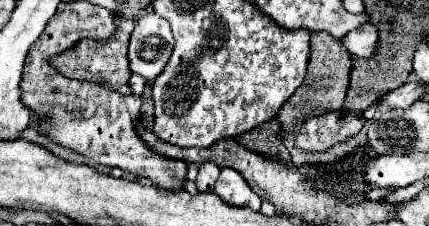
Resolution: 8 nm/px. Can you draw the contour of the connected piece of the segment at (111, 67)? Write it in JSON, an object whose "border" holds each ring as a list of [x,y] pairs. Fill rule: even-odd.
{"border":[[[113,16],[113,18],[115,18],[115,32],[107,42],[79,40],[75,46],[71,46],[59,56],[53,56],[53,60],[49,62],[53,68],[57,68],[57,72],[61,72],[67,78],[75,78],[81,82],[99,82],[109,88],[115,88],[121,94],[133,94],[129,86],[131,70],[129,70],[129,58],[127,58],[127,44],[129,44],[129,36],[133,32],[135,22],[123,16]]]}

